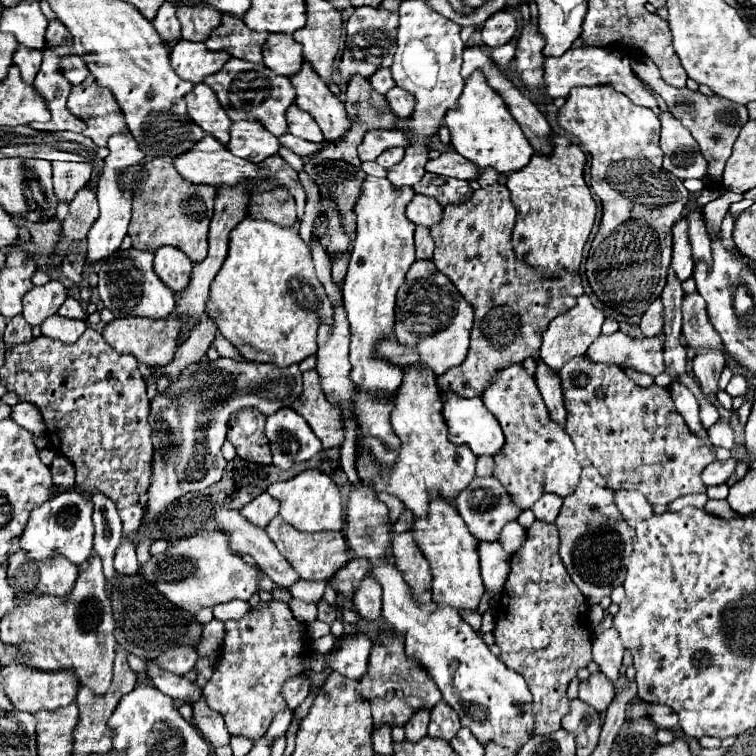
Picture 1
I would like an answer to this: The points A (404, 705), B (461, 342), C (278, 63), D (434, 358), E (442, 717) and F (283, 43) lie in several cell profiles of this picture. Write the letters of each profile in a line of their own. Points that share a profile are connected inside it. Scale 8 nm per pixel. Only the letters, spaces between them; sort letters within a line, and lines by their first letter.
A
B D
C F
E

